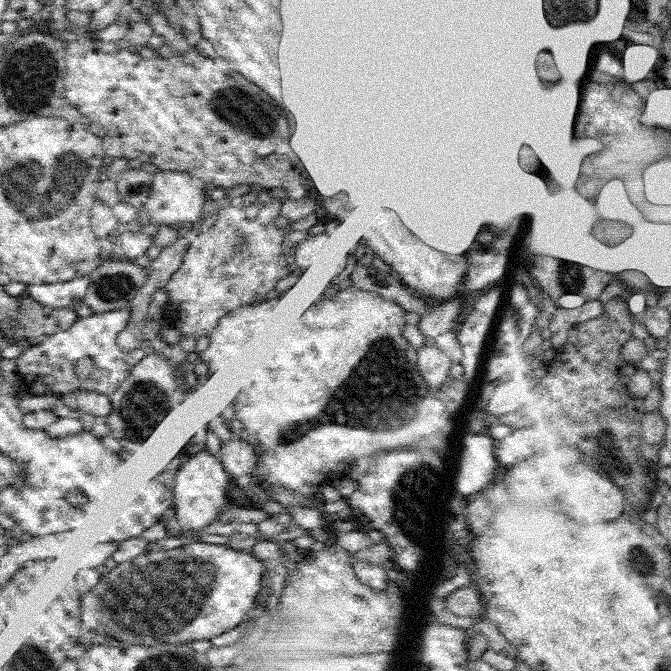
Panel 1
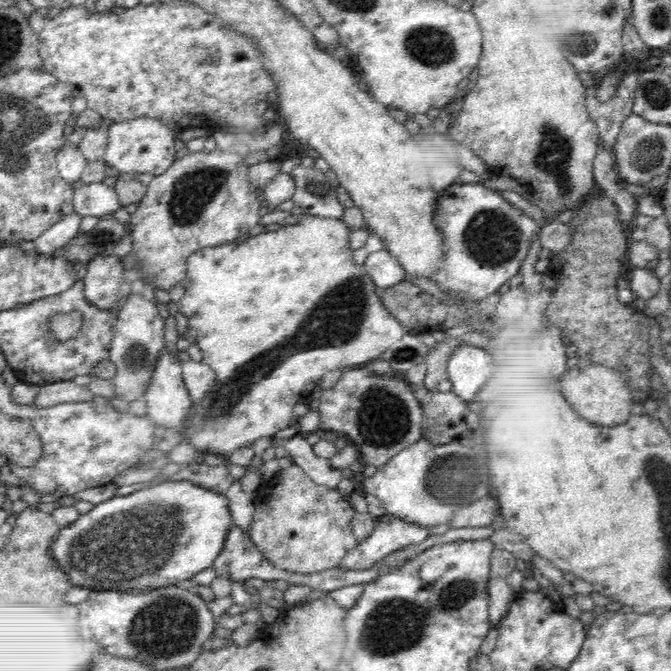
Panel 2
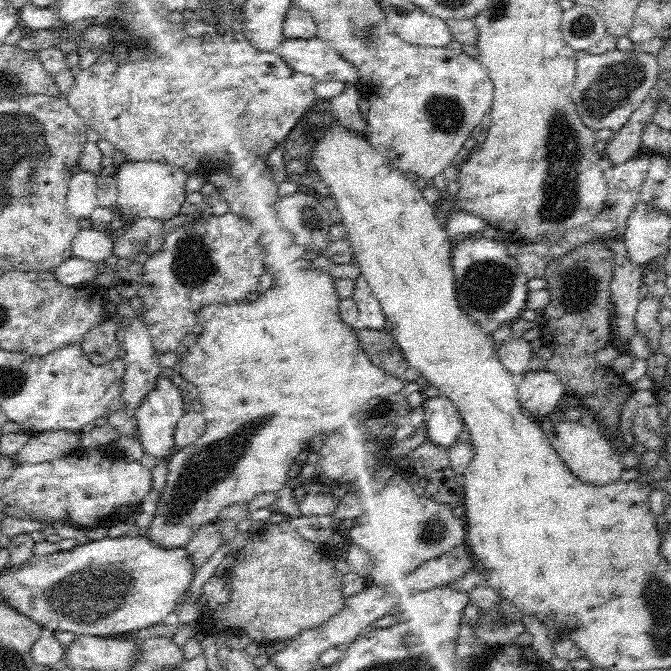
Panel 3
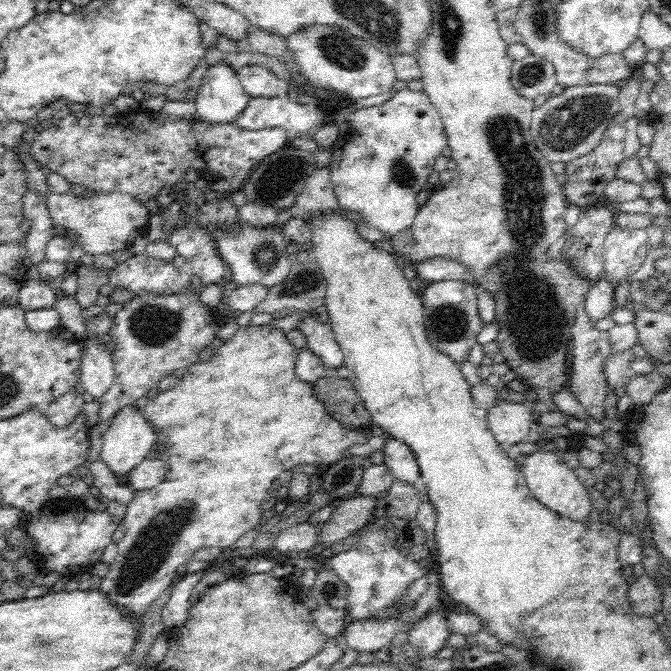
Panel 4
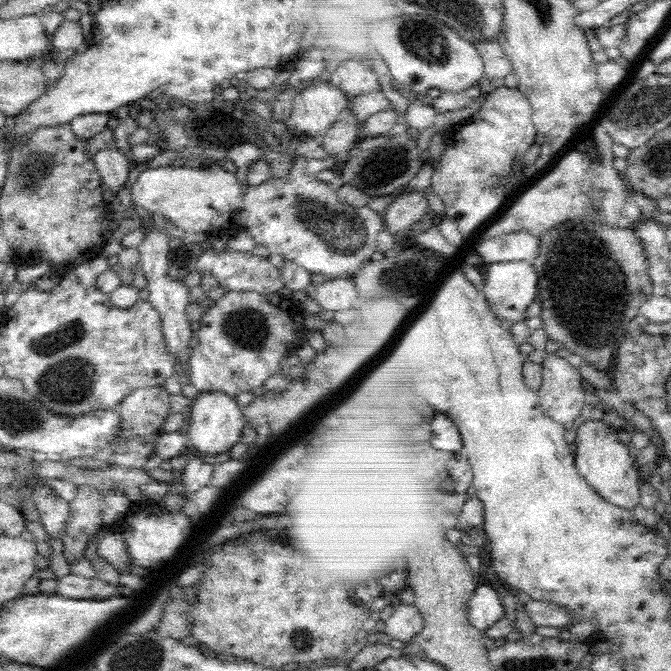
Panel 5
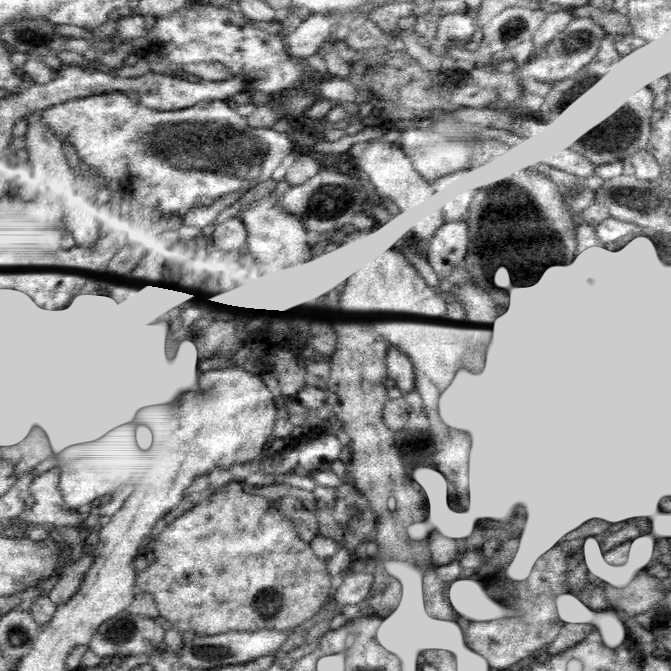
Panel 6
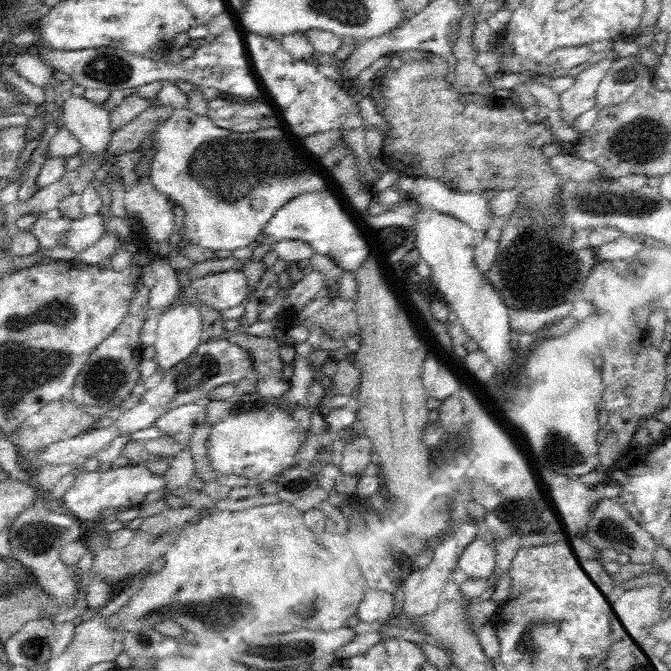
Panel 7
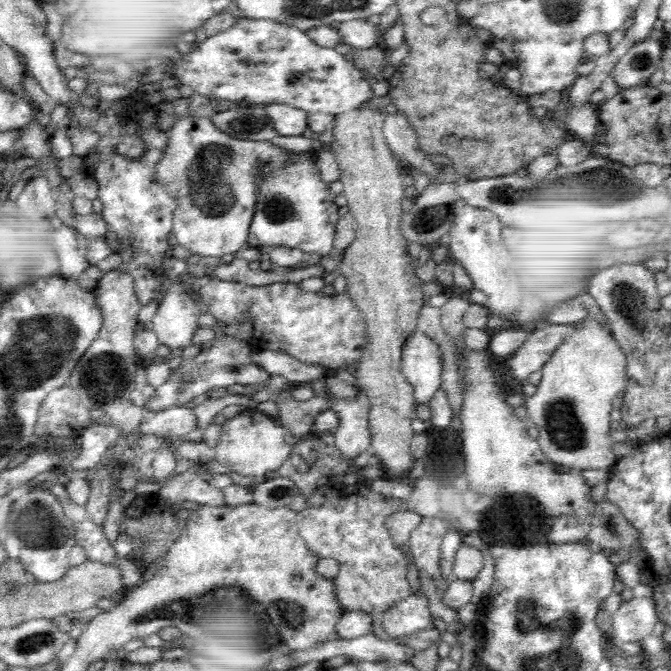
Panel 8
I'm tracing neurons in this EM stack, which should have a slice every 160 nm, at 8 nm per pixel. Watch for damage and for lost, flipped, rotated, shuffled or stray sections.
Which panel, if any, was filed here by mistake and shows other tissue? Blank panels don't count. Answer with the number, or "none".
none

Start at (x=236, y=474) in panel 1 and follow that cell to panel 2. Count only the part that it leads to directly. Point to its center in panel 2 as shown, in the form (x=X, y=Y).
(x=200, y=379)

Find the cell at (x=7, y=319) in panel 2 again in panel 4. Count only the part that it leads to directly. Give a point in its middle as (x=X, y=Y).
(x=26, y=455)

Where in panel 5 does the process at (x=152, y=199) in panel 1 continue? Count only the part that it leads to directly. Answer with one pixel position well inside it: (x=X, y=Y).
(x=300, y=217)

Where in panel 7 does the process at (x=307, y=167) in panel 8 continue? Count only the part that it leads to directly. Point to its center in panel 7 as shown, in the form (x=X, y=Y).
(x=321, y=217)

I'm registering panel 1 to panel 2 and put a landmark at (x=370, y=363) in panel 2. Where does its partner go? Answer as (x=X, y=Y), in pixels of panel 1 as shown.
(x=410, y=450)

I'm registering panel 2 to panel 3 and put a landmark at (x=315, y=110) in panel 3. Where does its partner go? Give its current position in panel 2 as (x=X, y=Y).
(x=303, y=65)

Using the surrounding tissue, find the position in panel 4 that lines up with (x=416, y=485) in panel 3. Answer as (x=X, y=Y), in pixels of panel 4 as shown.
(x=389, y=534)

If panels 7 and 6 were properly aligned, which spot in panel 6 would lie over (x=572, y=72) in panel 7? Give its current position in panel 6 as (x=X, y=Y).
(x=530, y=34)

